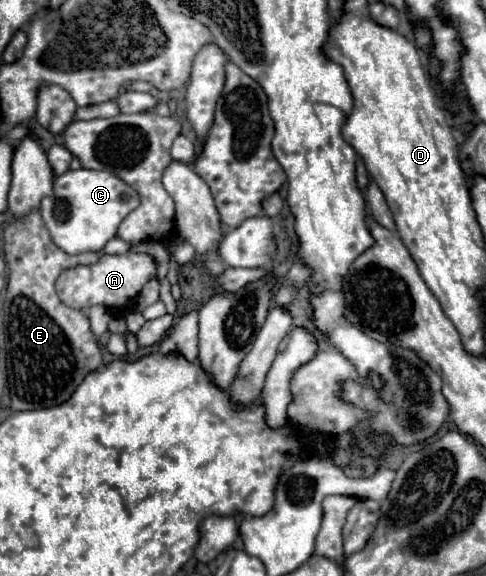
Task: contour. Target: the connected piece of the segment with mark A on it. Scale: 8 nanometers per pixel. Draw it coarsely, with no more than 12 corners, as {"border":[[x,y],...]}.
{"border":[[145,252],[103,254],[63,270],[61,302],[77,310],[133,308],[157,276]]}

